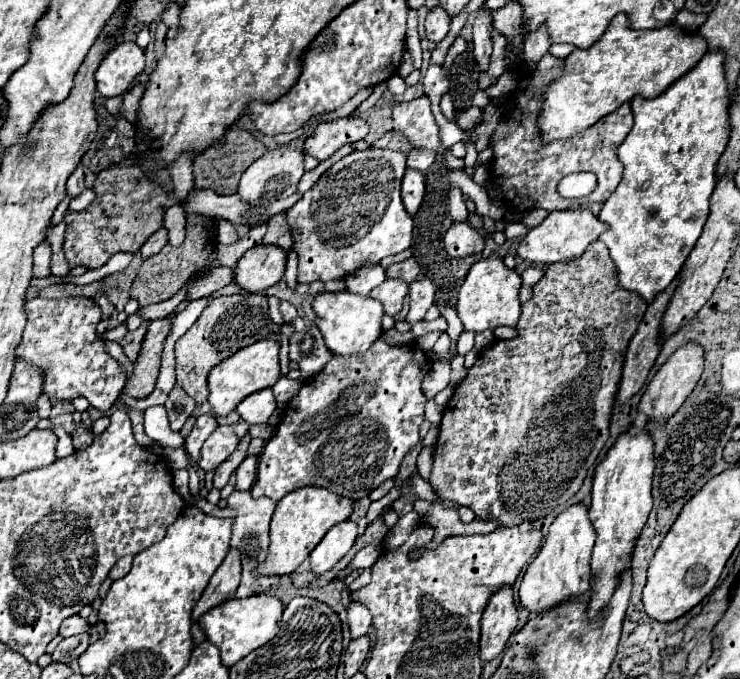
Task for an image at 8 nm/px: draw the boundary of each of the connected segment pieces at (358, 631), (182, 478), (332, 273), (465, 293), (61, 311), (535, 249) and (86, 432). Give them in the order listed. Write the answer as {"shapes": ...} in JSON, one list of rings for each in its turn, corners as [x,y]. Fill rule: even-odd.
{"shapes":[[[[351,602],[347,608],[347,620],[349,620],[349,628],[351,628],[351,638],[357,640],[369,632],[371,612],[365,606]]],[[[177,470],[177,472],[173,474],[173,484],[175,484],[177,492],[183,496],[185,504],[187,504],[187,506],[193,506],[191,494],[189,494],[189,474],[187,474],[187,470]]],[[[389,148],[351,152],[349,156],[335,162],[319,178],[319,182],[309,192],[305,192],[291,210],[287,210],[287,222],[293,230],[293,246],[299,252],[299,282],[327,282],[345,278],[363,262],[379,262],[385,256],[393,256],[411,246],[413,220],[401,202],[401,180],[407,170],[405,160],[407,156],[401,150]]],[[[491,254],[489,258],[475,262],[469,268],[469,274],[459,290],[459,302],[457,302],[457,314],[465,330],[485,332],[487,328],[495,330],[497,326],[515,326],[521,314],[519,286],[521,286],[521,276],[515,270],[509,270],[503,264],[501,256]]],[[[59,298],[27,300],[27,326],[17,346],[17,358],[37,364],[45,370],[45,396],[57,400],[87,398],[95,410],[107,412],[119,398],[127,372],[97,338],[95,328],[101,320],[101,308],[91,298]]],[[[561,210],[561,212],[549,212],[549,216],[535,228],[531,228],[531,232],[521,240],[517,254],[523,260],[529,260],[537,266],[547,266],[553,262],[561,262],[561,260],[571,260],[577,258],[585,252],[585,248],[597,240],[605,228],[609,228],[607,224],[601,224],[601,220],[597,220],[597,216],[591,210]]],[[[79,422],[77,428],[75,428],[75,432],[73,432],[73,444],[75,444],[75,448],[77,450],[79,448],[87,448],[91,442],[93,442],[93,432],[83,422]]]]}

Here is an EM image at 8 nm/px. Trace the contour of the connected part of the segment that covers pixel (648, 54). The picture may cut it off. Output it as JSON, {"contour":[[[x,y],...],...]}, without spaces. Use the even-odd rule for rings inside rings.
{"contour":[[[615,16],[601,40],[589,50],[573,50],[565,60],[563,76],[549,84],[537,120],[541,140],[547,144],[575,136],[621,104],[631,102],[633,96],[659,96],[679,76],[689,72],[705,50],[707,42],[703,36],[685,34],[679,26],[669,24],[657,30],[633,30],[627,24],[627,16]]]}

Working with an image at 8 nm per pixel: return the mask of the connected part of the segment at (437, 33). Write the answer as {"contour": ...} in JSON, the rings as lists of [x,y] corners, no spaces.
{"contour":[[[441,6],[433,8],[433,10],[429,12],[427,20],[425,20],[425,36],[427,36],[427,40],[431,40],[431,42],[441,42],[441,40],[447,36],[449,26],[451,26],[449,14],[447,14]]]}

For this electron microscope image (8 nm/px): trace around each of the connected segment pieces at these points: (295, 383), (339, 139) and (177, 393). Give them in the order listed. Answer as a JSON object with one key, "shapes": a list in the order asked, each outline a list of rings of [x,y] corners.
{"shapes":[[[[280,377],[272,387],[276,398],[277,407],[279,409],[287,408],[291,398],[297,394],[301,386],[302,381],[300,379],[291,380],[287,377]]],[[[347,116],[333,122],[323,122],[305,140],[305,154],[317,160],[327,160],[341,146],[363,140],[367,134],[369,134],[369,124],[363,118]]],[[[173,386],[167,402],[165,402],[165,410],[169,414],[169,422],[173,430],[181,430],[181,426],[185,424],[185,420],[189,418],[189,414],[193,414],[195,406],[193,400],[177,386]]]]}

